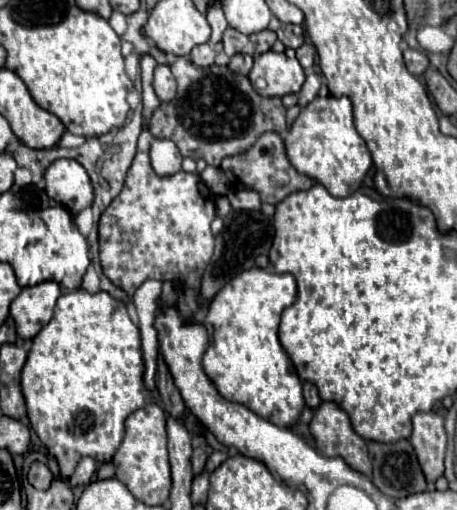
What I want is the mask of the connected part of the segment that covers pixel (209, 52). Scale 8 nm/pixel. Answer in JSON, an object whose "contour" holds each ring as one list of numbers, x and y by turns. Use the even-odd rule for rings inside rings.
{"contour":[[203,43,193,47,193,51,189,53,189,59,199,67,211,67,215,63,215,51,209,43]]}

